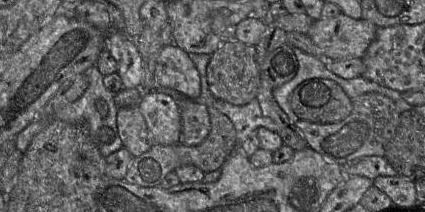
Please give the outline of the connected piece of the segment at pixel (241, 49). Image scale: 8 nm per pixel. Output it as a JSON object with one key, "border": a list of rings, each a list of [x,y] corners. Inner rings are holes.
{"border":[[[238,40],[221,44],[211,55],[206,75],[209,90],[216,99],[237,106],[248,104],[256,98],[261,81],[255,46]]]}

